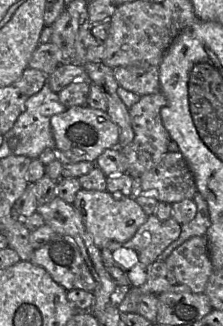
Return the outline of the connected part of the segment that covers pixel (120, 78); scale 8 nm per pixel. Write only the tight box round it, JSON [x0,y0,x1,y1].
[113,67,160,97]

